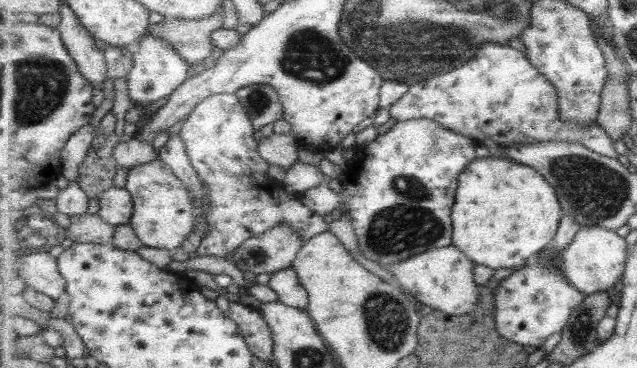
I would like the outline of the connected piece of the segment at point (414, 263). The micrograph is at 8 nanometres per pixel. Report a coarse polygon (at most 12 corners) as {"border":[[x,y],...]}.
{"border":[[458,247],[390,264],[421,308],[448,315],[481,301],[474,261]]}

